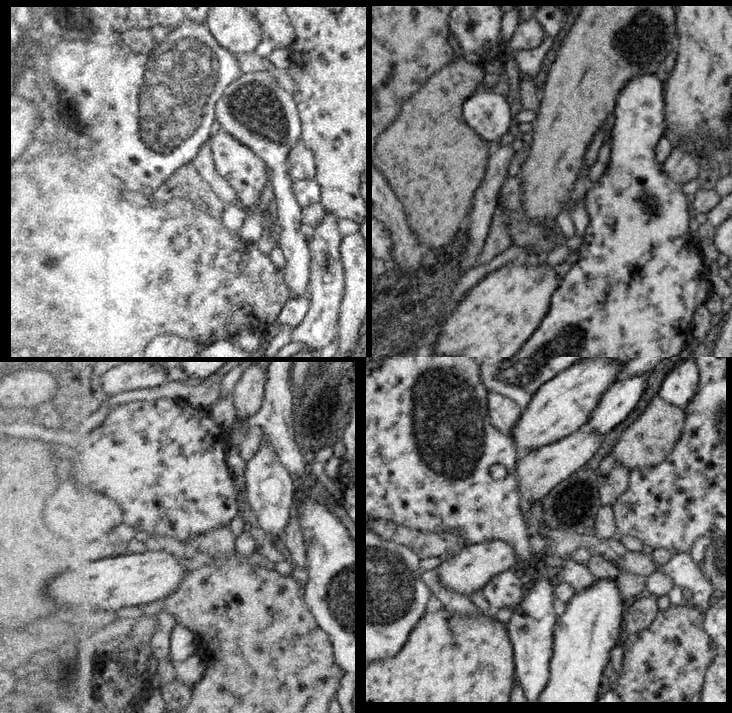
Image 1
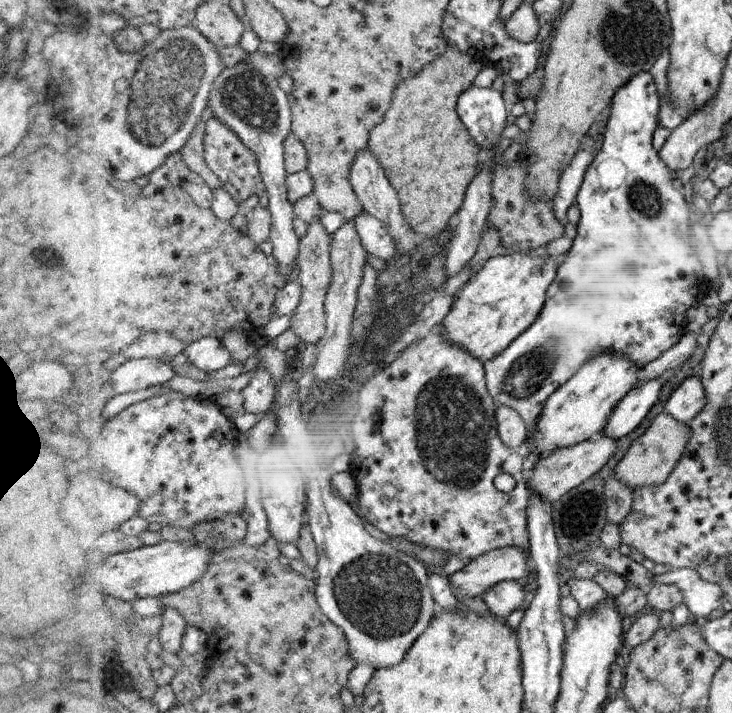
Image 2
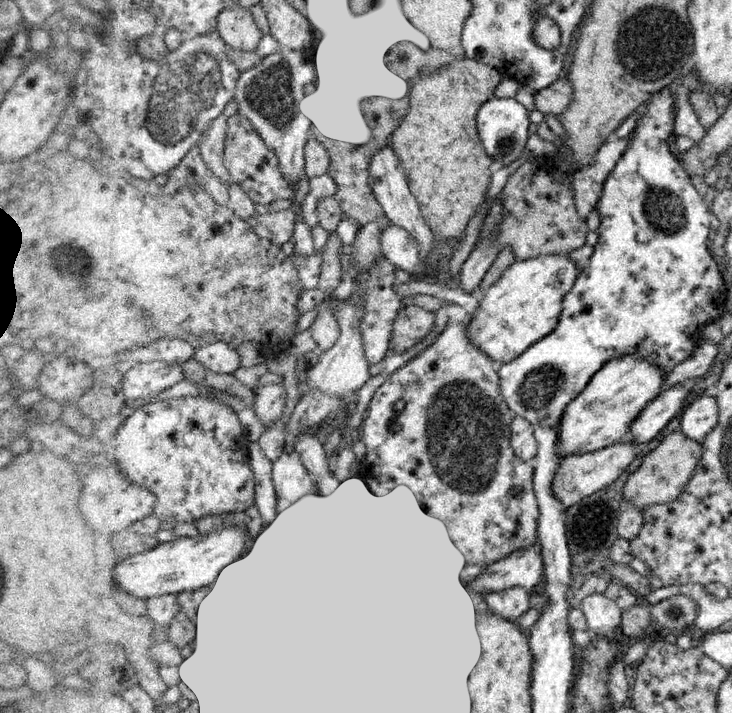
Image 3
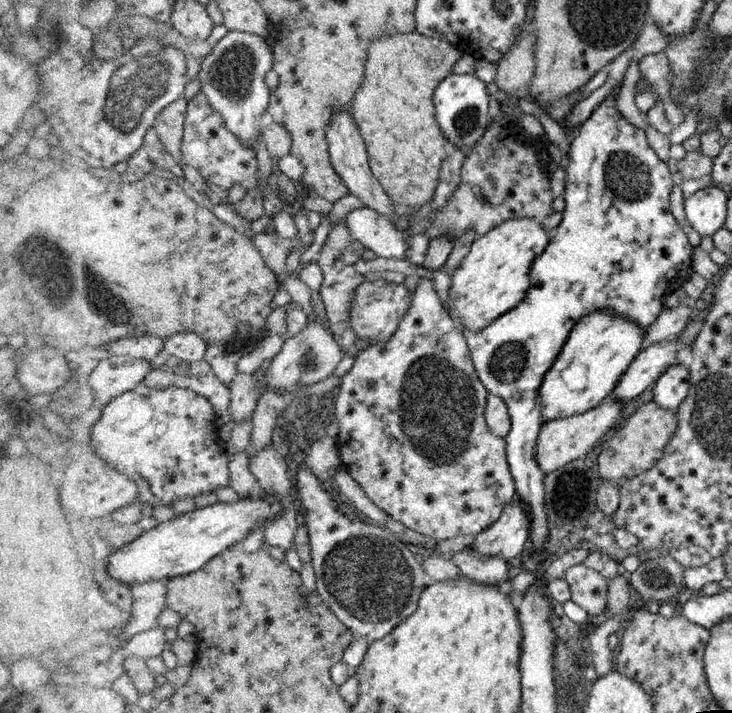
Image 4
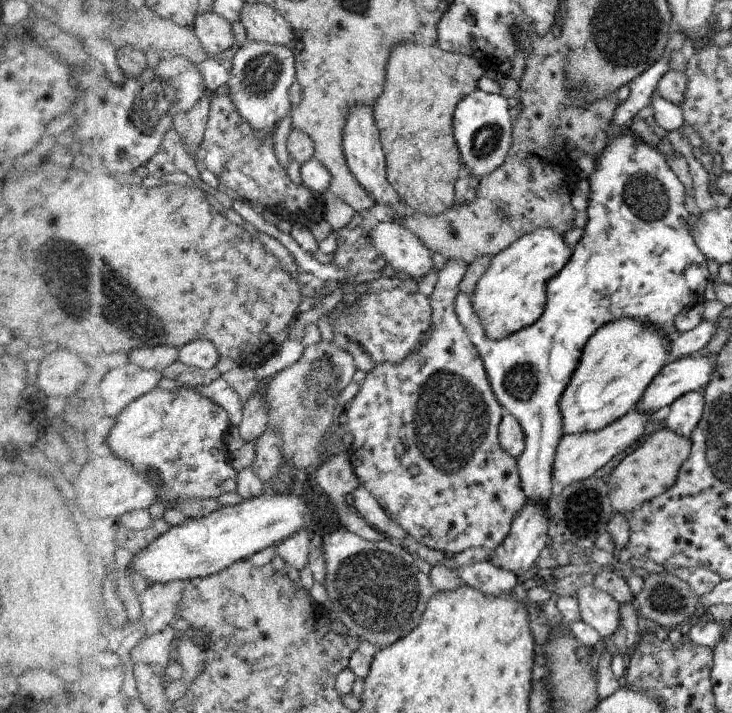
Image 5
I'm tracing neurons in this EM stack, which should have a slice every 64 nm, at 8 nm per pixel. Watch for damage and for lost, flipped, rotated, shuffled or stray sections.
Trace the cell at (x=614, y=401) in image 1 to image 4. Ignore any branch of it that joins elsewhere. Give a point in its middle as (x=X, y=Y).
(x=652, y=362)

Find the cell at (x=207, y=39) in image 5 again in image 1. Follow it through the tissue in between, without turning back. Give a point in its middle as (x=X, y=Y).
(x=240, y=29)

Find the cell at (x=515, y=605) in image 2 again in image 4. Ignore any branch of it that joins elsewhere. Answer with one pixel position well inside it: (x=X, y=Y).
(x=495, y=572)

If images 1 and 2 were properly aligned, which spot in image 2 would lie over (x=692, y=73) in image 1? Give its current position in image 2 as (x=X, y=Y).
(x=686, y=67)

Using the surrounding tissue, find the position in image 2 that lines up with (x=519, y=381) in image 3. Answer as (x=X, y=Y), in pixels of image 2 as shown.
(x=505, y=371)

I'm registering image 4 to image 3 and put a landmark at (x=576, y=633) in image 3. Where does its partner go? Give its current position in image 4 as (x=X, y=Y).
(x=560, y=603)

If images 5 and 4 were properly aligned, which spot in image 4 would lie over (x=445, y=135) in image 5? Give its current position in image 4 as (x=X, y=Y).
(x=424, y=120)

